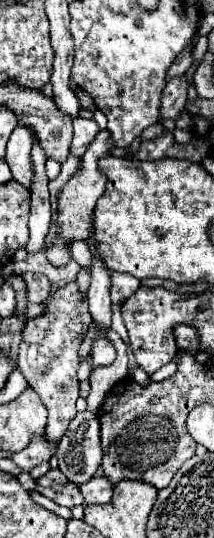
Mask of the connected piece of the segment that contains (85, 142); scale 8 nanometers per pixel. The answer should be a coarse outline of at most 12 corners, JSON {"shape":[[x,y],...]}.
{"shape":[[73,120],[75,136],[70,153],[81,158],[97,136],[95,120]]}

